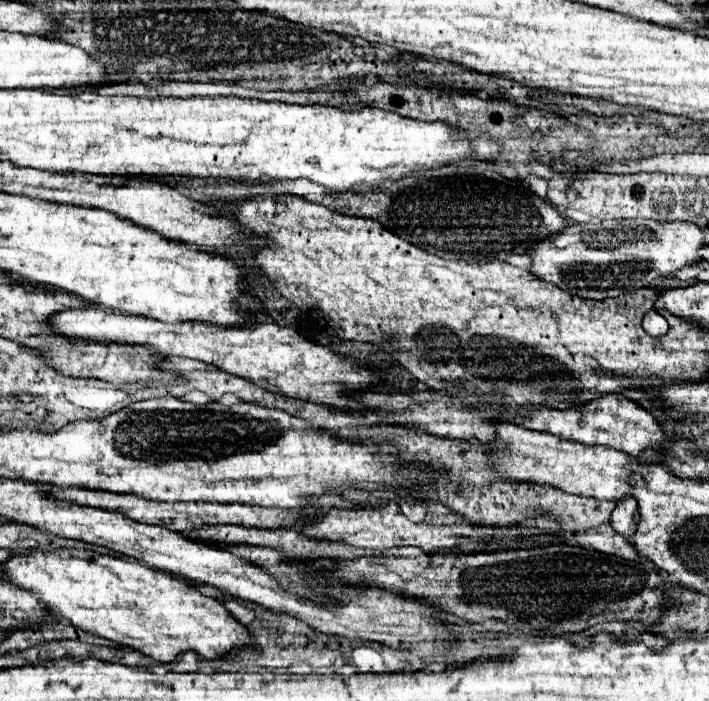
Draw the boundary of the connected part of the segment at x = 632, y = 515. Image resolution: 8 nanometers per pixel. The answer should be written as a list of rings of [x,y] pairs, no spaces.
[[[625,496],[623,500],[617,500],[617,506],[611,514],[611,526],[625,536],[627,540],[631,540],[635,528],[637,528],[637,520],[639,520],[639,512],[637,512],[637,500],[631,496]]]

